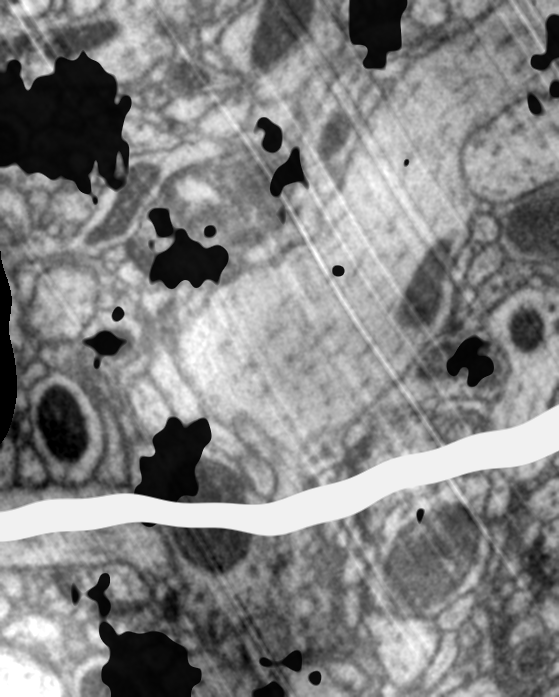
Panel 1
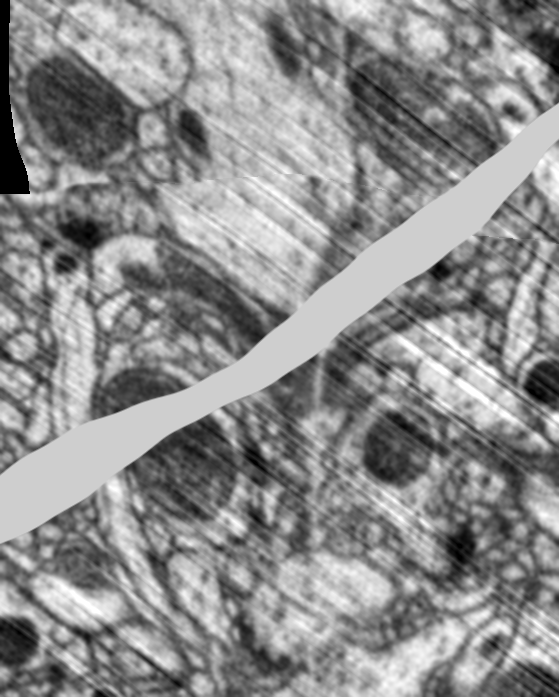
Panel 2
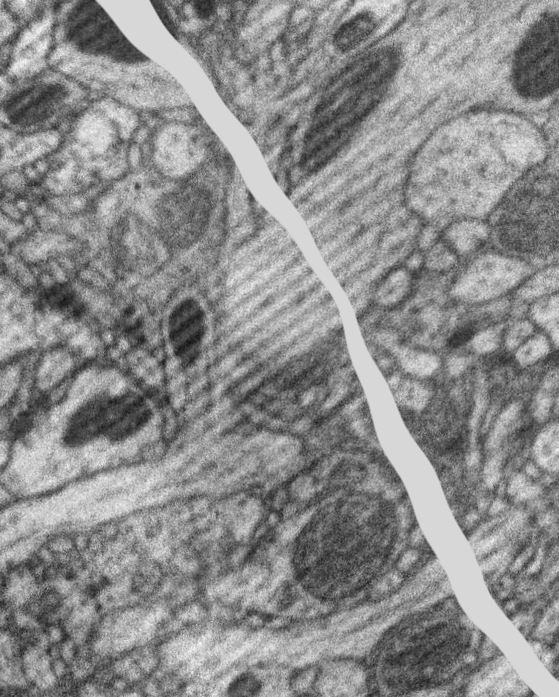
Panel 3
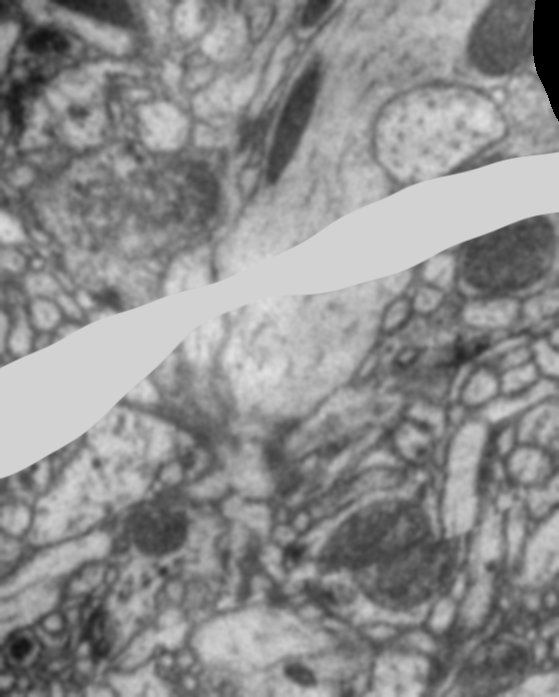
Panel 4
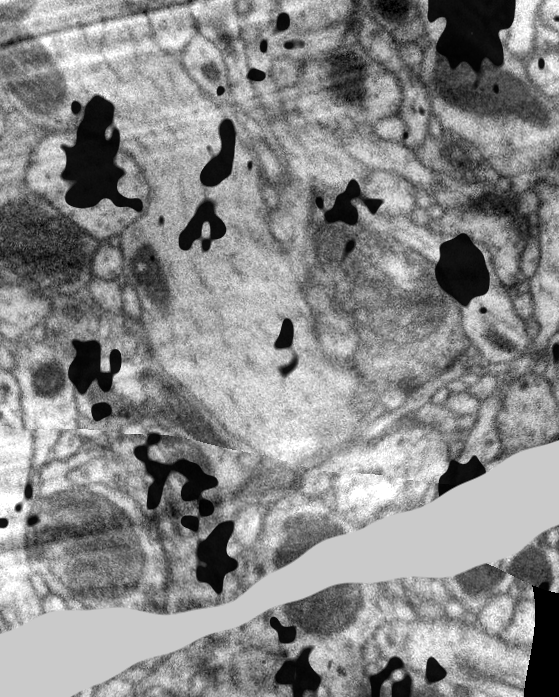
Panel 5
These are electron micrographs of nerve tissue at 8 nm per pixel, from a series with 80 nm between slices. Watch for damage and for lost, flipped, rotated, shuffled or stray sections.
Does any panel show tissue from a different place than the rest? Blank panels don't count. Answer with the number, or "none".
none

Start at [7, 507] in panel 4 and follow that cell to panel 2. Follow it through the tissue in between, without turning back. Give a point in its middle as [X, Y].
[558, 425]

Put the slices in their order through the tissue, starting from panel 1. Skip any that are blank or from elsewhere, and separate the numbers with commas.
1, 5, 2, 4, 3

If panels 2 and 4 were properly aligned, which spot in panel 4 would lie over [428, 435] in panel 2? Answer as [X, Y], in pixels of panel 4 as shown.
[132, 525]

